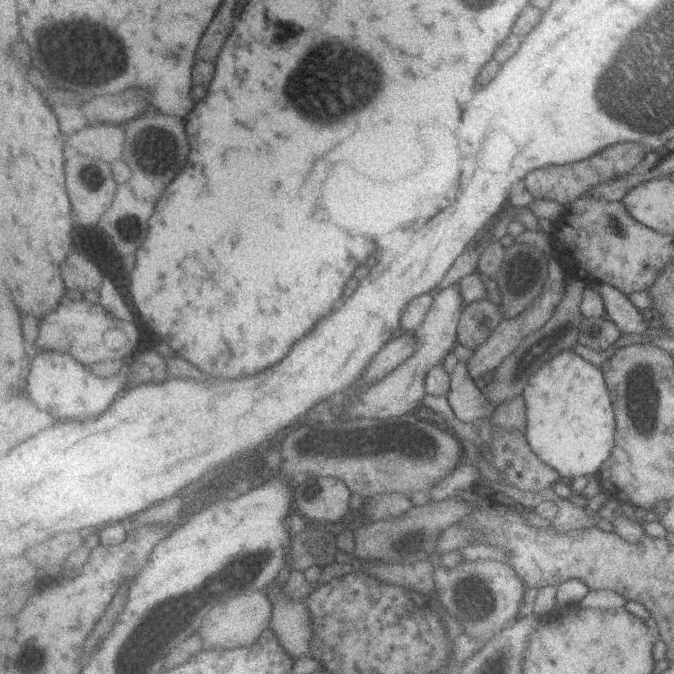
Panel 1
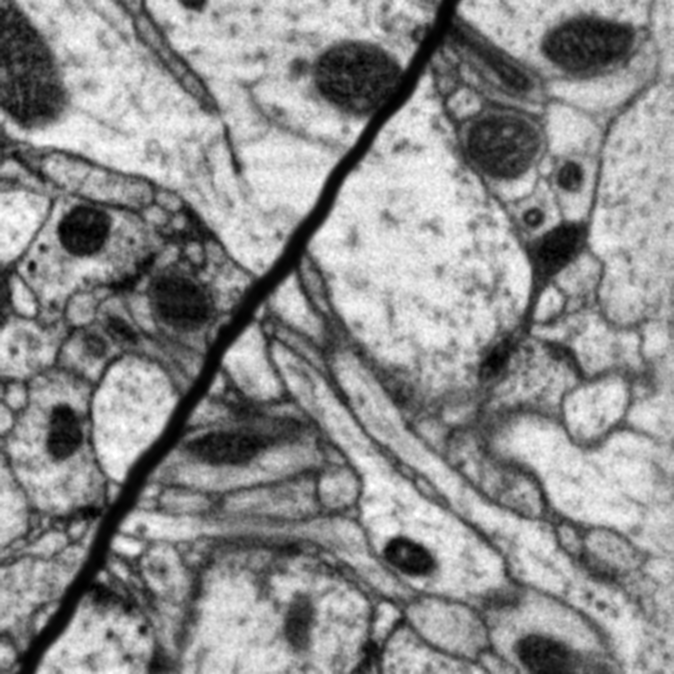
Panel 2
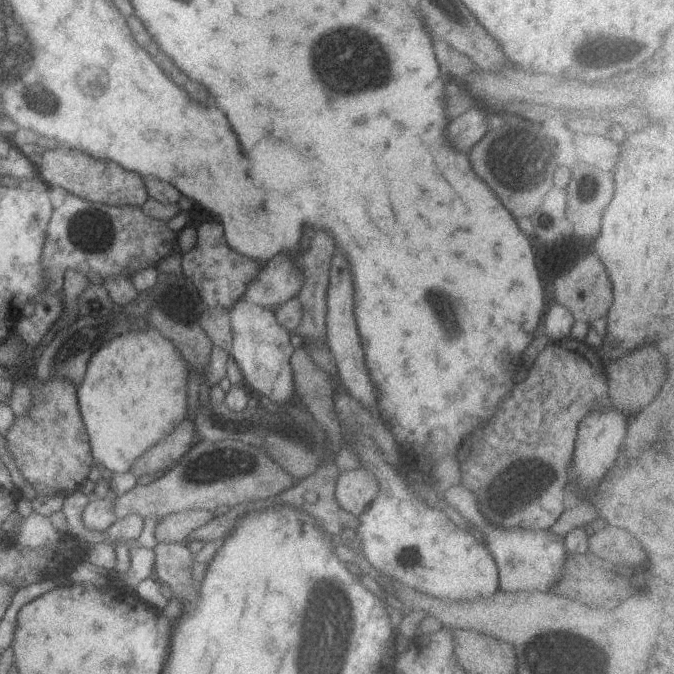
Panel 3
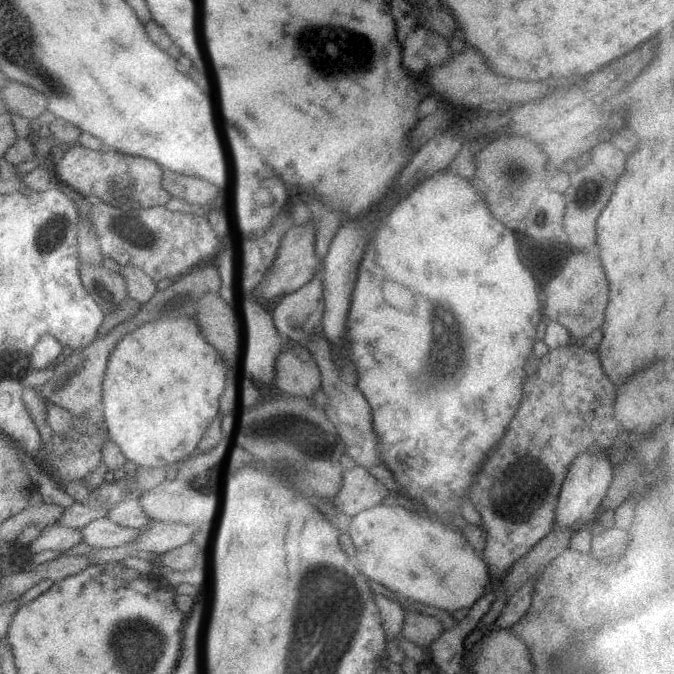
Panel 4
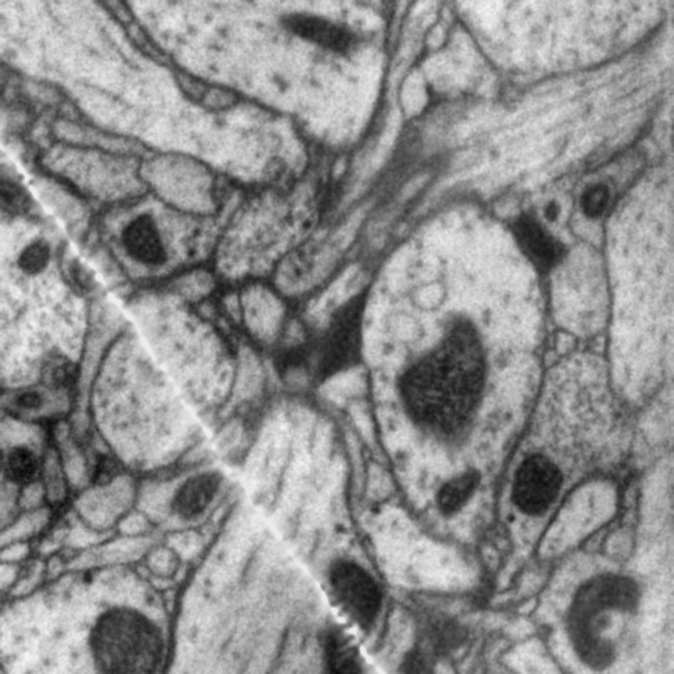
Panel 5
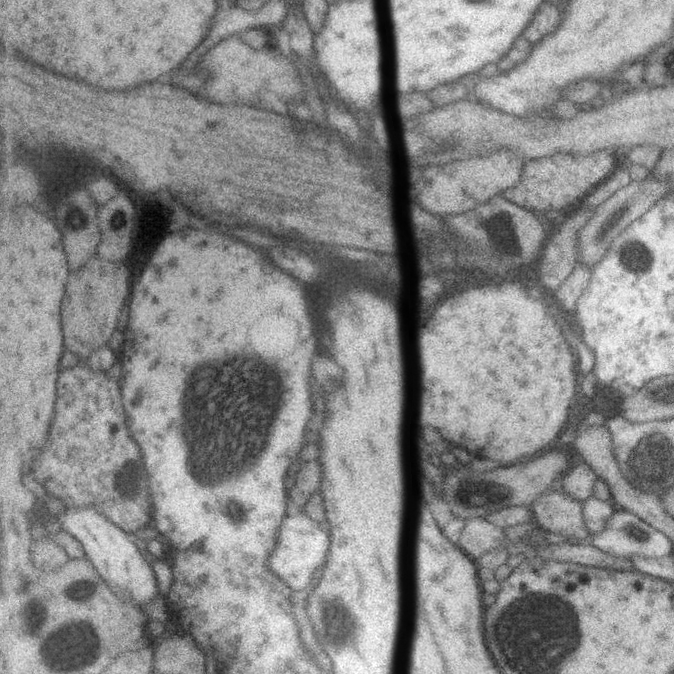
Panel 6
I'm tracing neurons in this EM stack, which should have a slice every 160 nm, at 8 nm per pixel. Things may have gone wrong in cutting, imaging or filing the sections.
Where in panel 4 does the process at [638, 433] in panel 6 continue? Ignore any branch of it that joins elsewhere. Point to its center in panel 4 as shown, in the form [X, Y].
[3, 408]

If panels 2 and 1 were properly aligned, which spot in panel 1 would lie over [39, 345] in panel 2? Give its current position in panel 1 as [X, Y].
[646, 337]

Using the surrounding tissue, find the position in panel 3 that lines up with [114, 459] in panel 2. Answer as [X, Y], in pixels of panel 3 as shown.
[90, 444]

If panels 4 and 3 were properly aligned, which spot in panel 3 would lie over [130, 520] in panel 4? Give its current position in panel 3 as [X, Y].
[116, 520]

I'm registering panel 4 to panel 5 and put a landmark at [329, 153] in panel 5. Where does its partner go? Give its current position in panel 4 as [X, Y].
[318, 160]

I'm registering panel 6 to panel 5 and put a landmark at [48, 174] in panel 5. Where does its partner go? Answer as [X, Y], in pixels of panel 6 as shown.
[610, 180]

